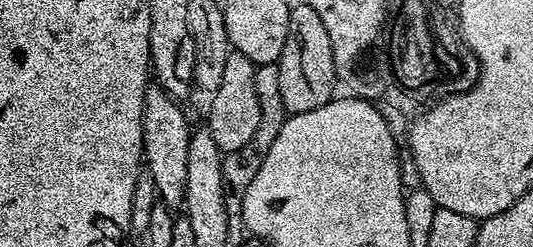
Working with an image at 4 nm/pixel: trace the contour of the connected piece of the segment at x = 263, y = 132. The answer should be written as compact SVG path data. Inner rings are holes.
M278 64L258 65L255 69L253 82L257 85L257 102L261 106L261 122L258 124L256 132L253 133L253 138L249 138L249 142L245 142L245 146L241 146L241 150L228 152L224 155L221 166L221 178L225 186L227 227L231 230L243 228L245 190L249 190L254 176L257 175L257 170L261 170L261 162L265 158L265 154L269 154L269 146L273 146L277 134L281 134L281 126L289 115L281 102L281 78L279 77Z

